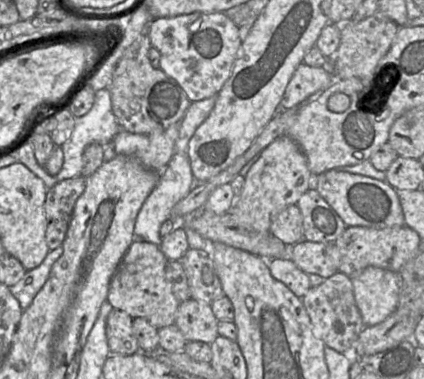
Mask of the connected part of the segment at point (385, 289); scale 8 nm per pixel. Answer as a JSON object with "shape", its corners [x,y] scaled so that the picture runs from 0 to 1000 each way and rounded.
{"shape":[[[866,704],[828,731],[840,805],[861,860],[906,847],[939,807],[941,718]]]}

